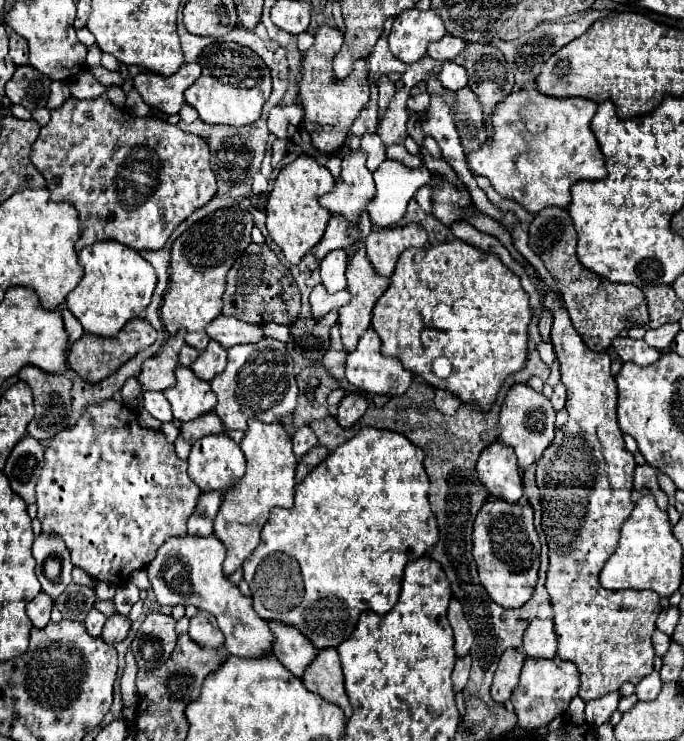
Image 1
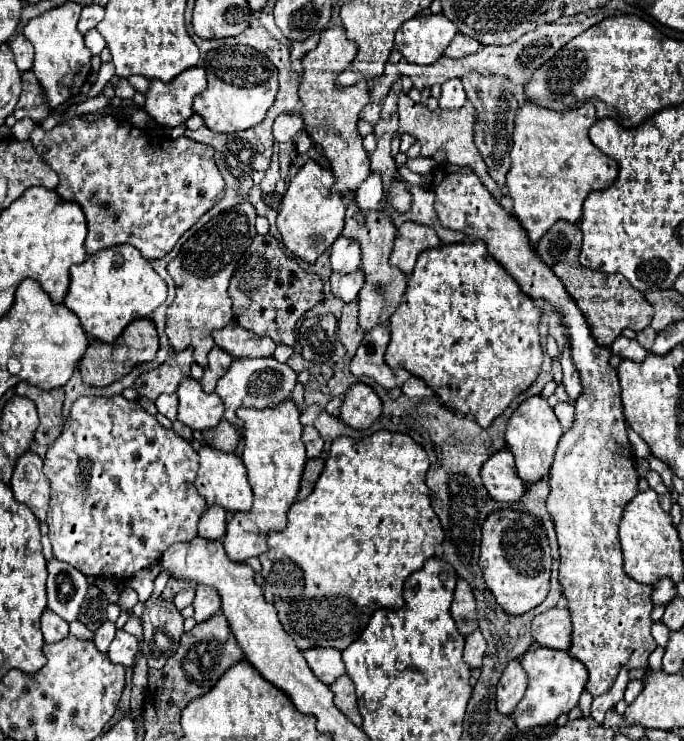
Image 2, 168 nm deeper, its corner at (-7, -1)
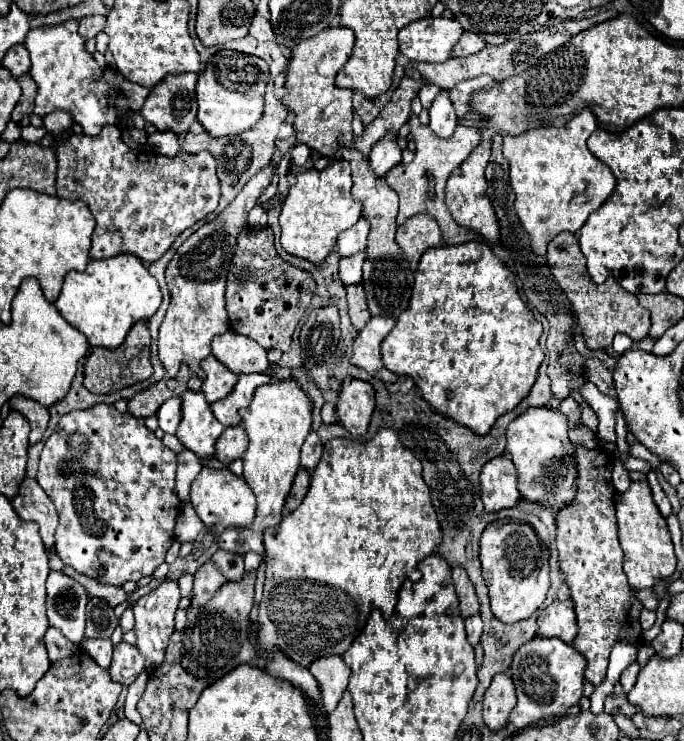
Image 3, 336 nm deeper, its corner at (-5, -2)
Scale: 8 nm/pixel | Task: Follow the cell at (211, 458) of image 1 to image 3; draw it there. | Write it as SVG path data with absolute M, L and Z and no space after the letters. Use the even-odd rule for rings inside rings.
M203 466L199 476L191 484L191 506L207 528L223 530L231 526L247 526L255 518L255 494L247 486L243 476L235 476L229 468L217 470Z

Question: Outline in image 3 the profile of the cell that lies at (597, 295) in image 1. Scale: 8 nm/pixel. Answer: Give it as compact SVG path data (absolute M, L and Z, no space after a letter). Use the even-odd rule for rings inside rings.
M571 232L557 234L547 246L547 260L551 274L555 276L559 288L567 294L573 312L577 316L577 324L585 336L587 348L605 350L611 346L615 334L627 334L633 340L643 340L649 332L649 312L639 306L637 298L627 292L615 278L607 278L603 284L595 284L585 268L585 256L579 248L577 236Z

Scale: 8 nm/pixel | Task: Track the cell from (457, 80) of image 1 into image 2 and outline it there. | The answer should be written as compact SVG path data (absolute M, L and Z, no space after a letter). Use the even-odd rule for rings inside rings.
M451 79L441 85L441 97L439 97L439 109L445 111L457 111L467 101L465 89L461 85L461 79Z

